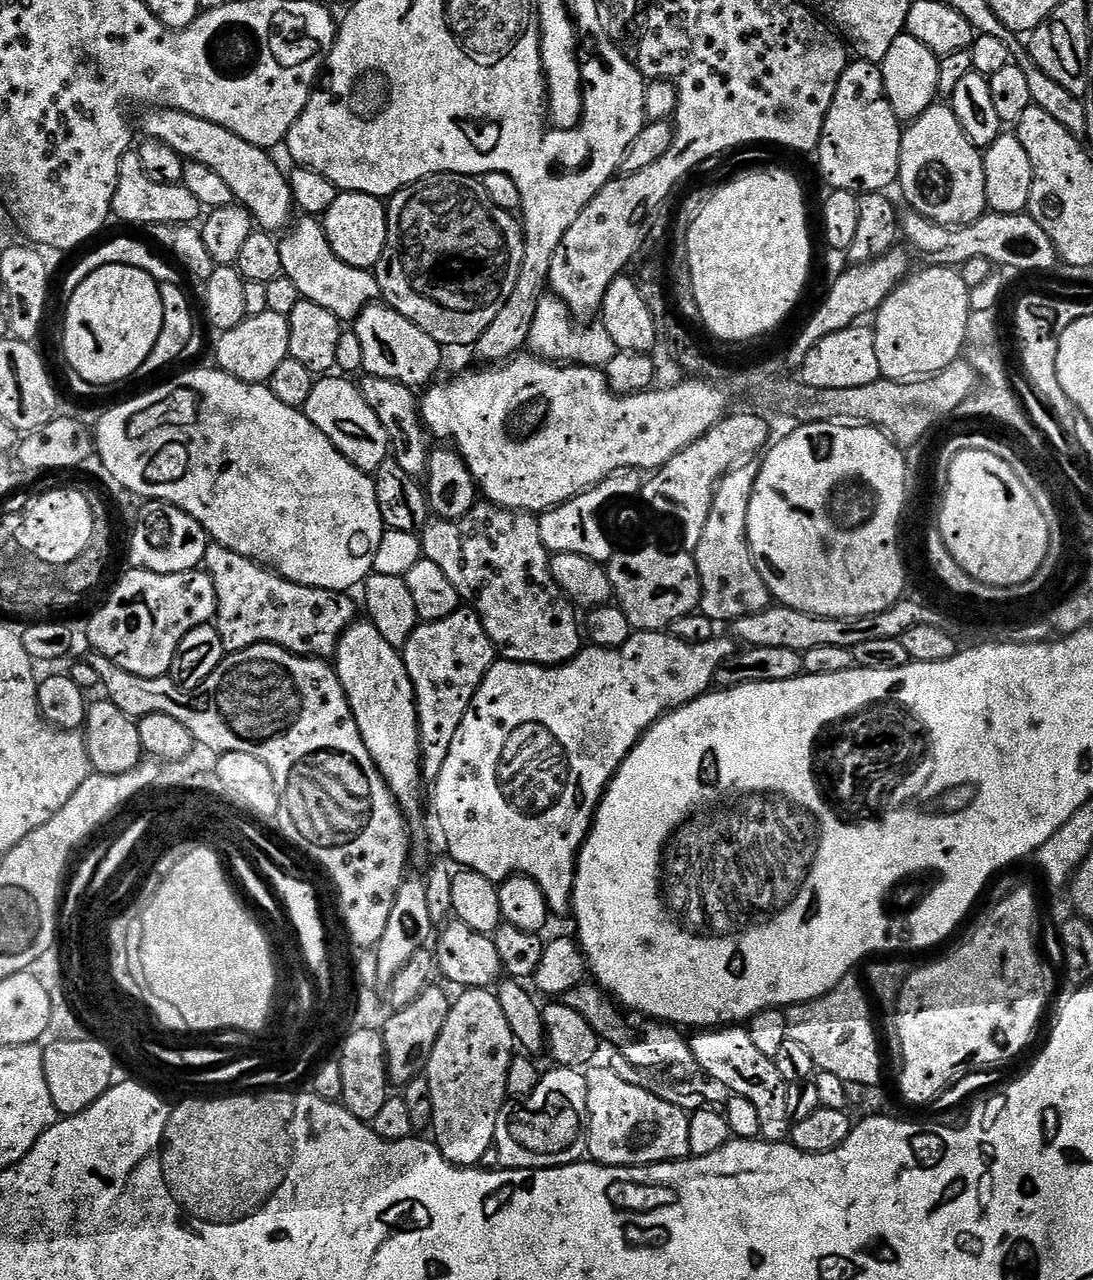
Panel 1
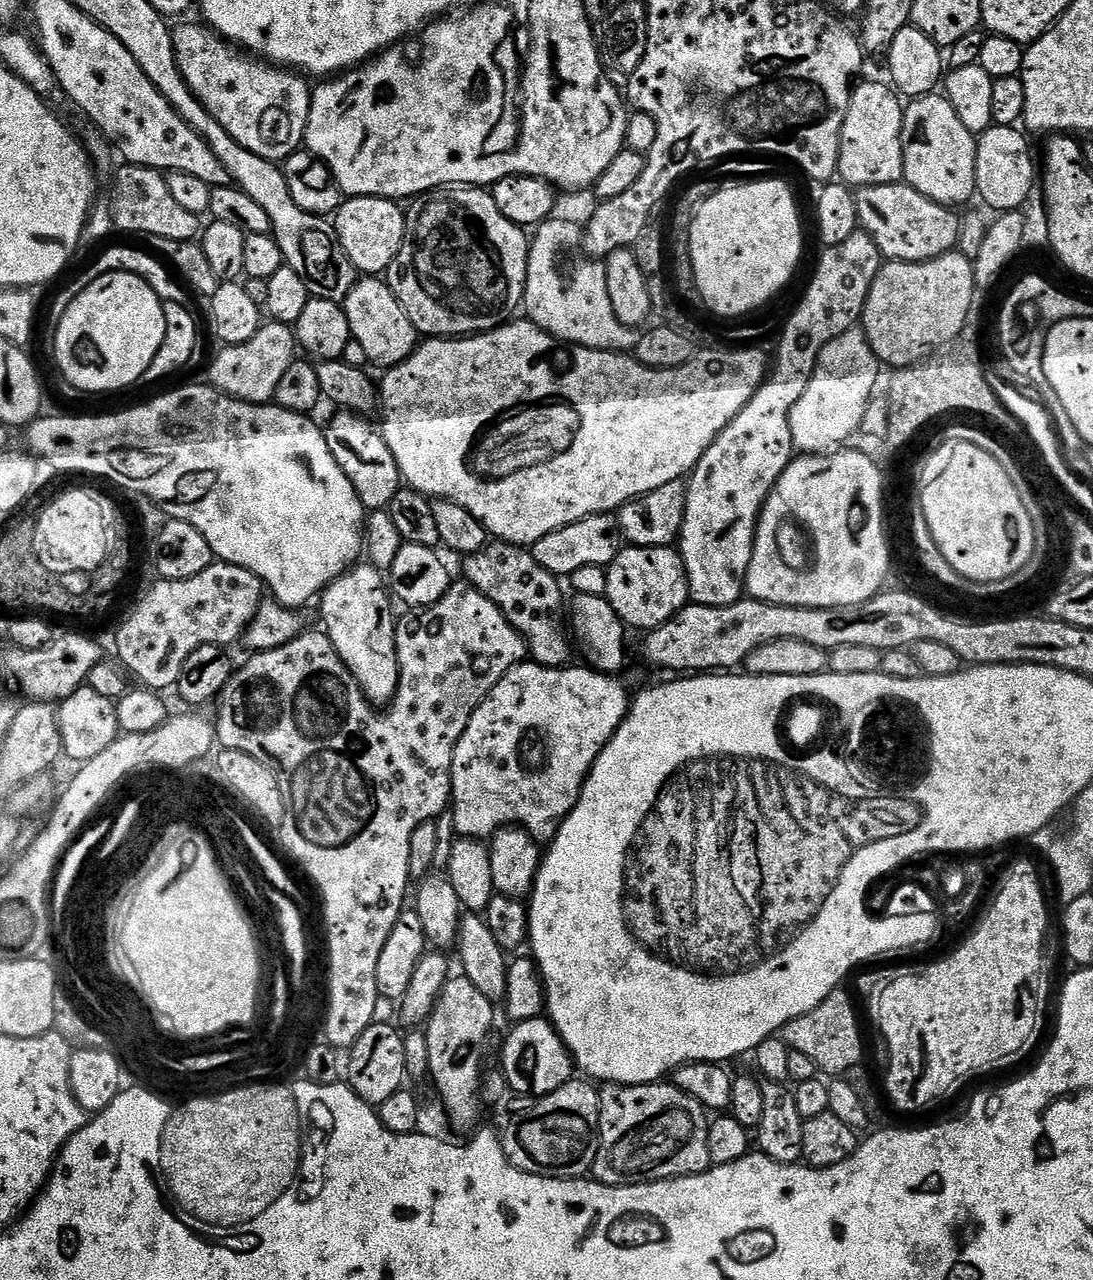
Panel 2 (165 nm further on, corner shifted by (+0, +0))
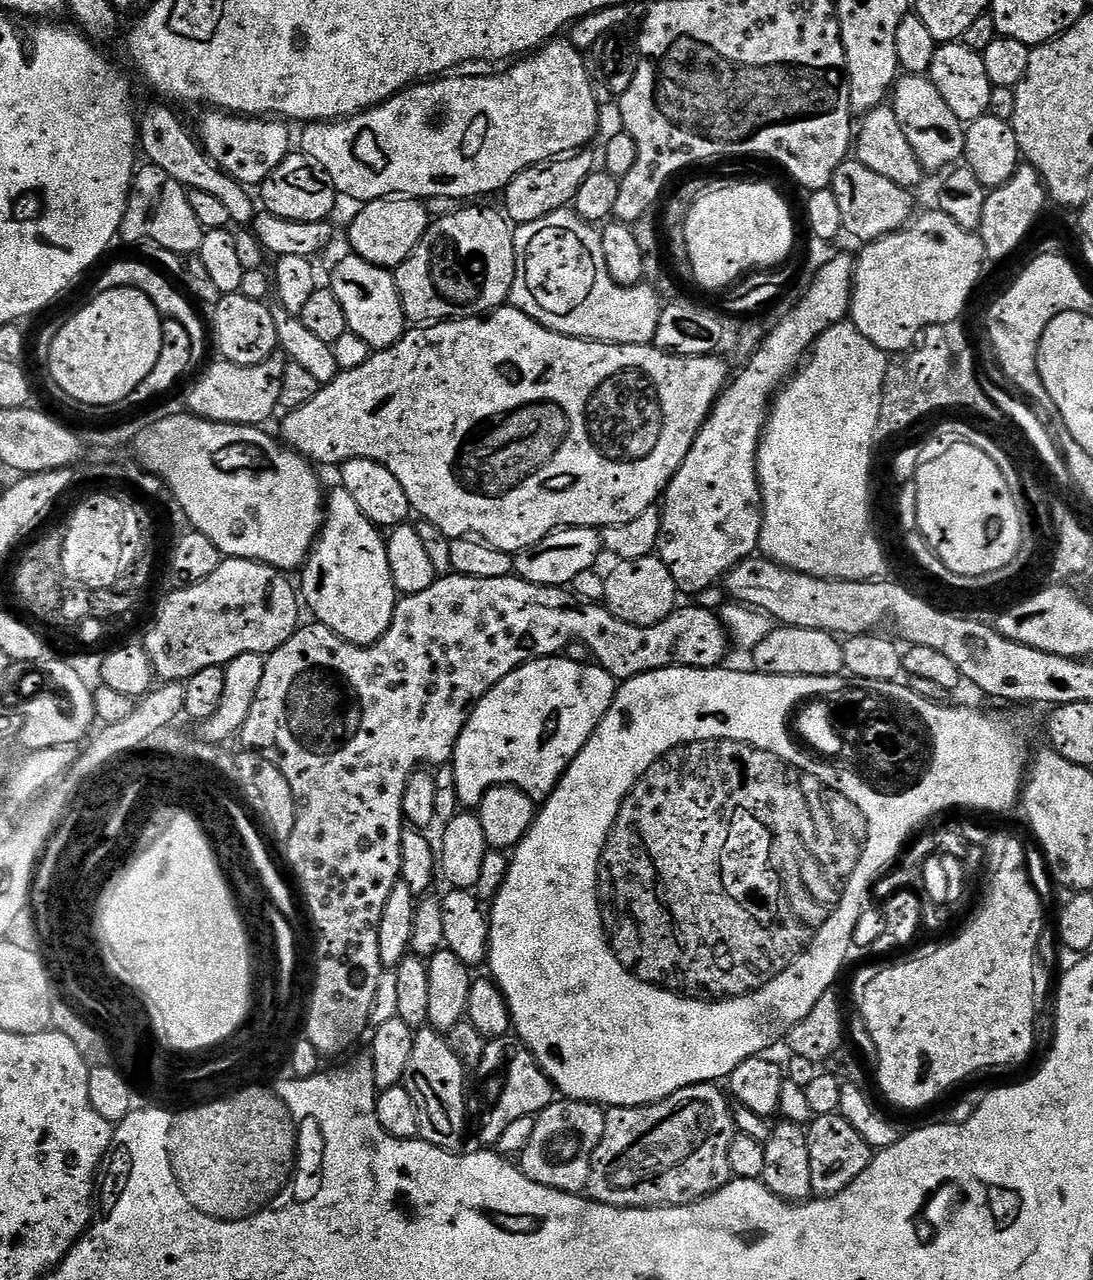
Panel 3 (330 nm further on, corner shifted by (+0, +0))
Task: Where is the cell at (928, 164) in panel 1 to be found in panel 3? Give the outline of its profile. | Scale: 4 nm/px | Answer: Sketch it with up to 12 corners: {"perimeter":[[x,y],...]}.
{"perimeter":[[927,75],[890,106],[925,173],[963,157],[965,125]]}

